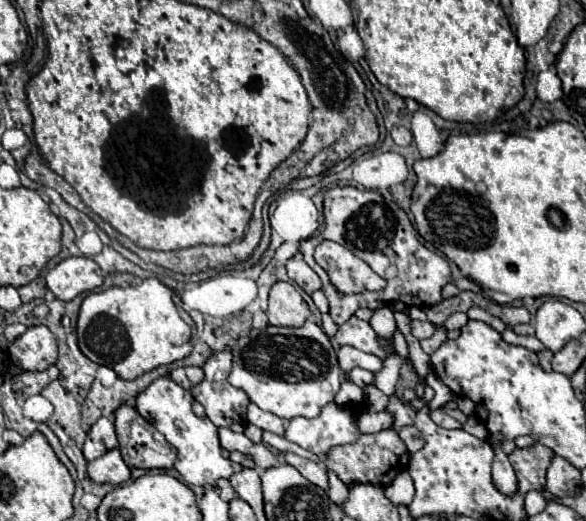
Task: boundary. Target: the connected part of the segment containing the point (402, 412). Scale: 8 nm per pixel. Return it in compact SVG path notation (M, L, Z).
M397 396L389 398L387 410L393 412L393 416L395 416L395 426L393 426L395 430L399 430L399 428L409 426L409 424L415 422L415 410L409 404L405 404L401 398L397 398Z

